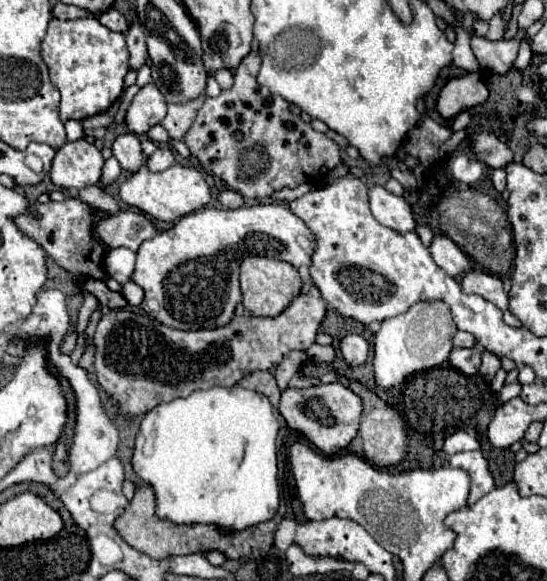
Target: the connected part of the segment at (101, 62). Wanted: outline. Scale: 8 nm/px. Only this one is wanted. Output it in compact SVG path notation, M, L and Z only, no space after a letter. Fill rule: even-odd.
M95 16L83 20L49 22L43 40L43 60L49 66L51 82L61 92L61 120L83 120L111 106L123 92L123 76L129 70L129 52L125 36L105 28Z

